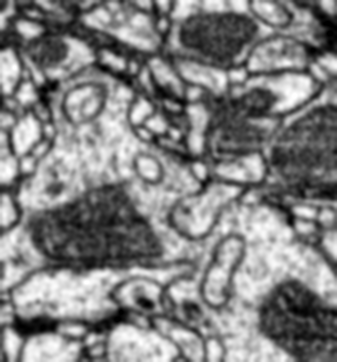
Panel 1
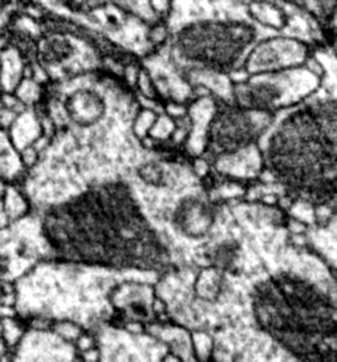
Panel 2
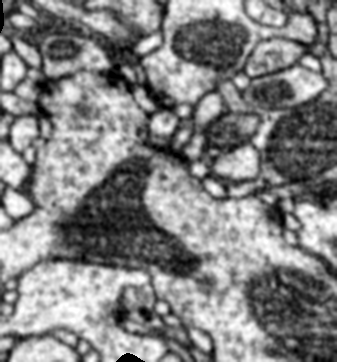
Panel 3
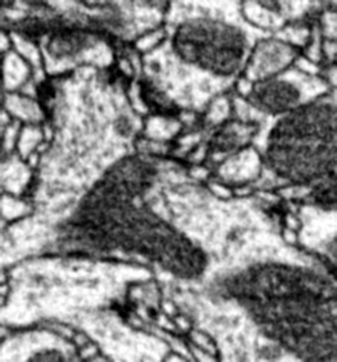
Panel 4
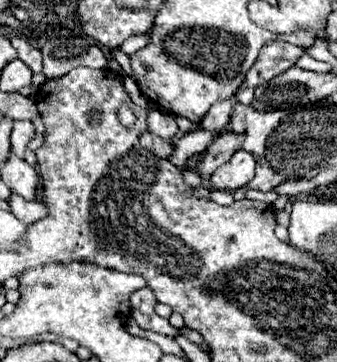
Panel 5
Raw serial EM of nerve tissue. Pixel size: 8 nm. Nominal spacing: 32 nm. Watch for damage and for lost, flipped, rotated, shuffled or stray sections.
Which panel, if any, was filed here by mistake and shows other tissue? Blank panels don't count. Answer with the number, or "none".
none

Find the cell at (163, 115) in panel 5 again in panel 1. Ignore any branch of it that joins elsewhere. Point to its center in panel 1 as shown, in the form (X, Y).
(158, 124)

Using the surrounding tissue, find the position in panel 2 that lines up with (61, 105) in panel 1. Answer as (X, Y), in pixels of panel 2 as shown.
(62, 106)

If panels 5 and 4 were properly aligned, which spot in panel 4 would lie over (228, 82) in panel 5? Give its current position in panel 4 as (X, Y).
(228, 77)

